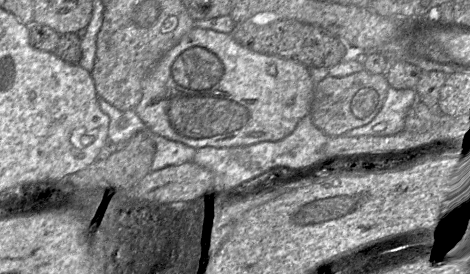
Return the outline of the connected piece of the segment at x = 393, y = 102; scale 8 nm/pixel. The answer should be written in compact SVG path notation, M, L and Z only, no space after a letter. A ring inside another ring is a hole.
M389 87L385 101L371 122L344 133L350 137L387 136L404 129L404 122L410 107L417 102L415 89L394 89Z

